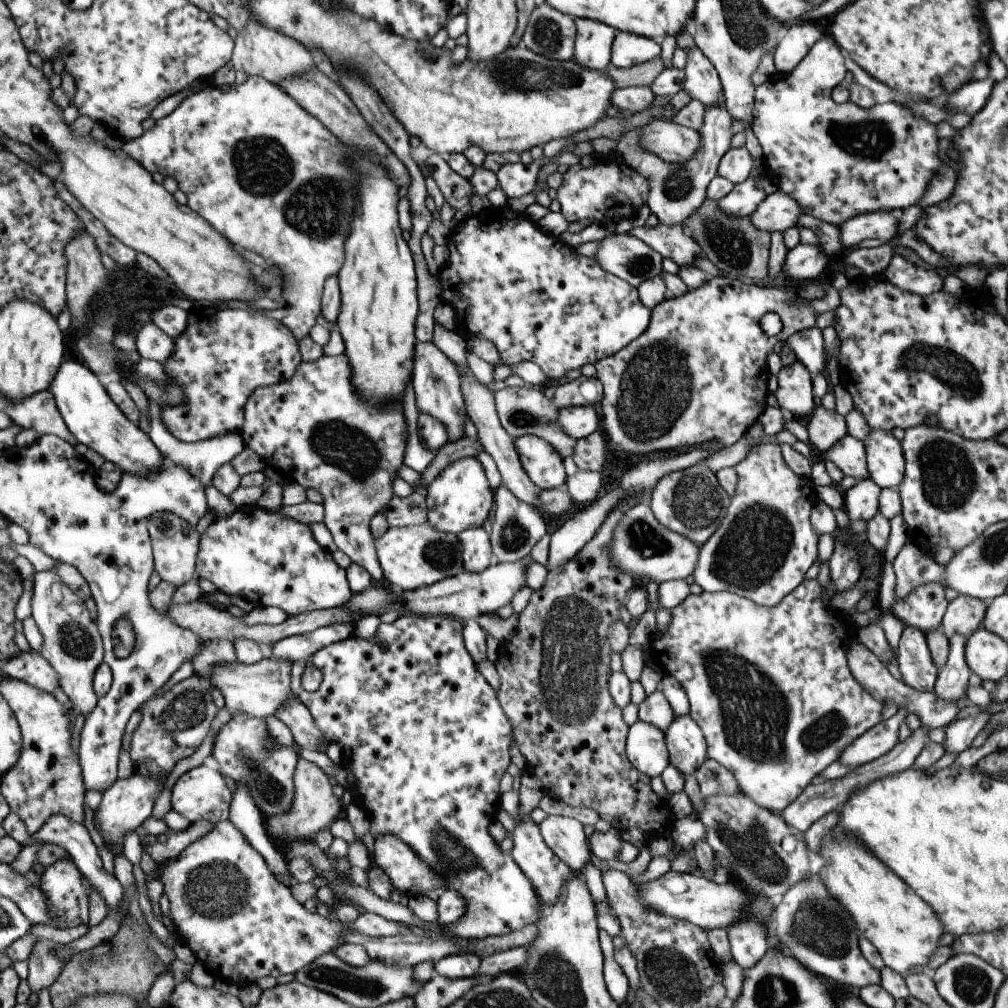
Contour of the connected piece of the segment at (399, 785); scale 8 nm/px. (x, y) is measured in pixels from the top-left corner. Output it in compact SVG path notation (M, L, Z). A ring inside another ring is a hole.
M415 613L403 614L394 623L380 623L374 639L366 639L353 635L344 641L333 643L316 652L311 658L312 664L318 668L323 680L316 691L308 692L303 688L303 672L307 668L307 661L297 661L292 666L292 689L298 699L311 711L317 726L324 732L327 743L337 742L341 746L341 759L339 765L348 770L354 778L351 788L355 788L355 795L364 808L371 822L370 832L377 838L381 835L397 835L406 842L428 865L434 868L438 875L445 879L445 888L461 894L465 900L466 912L464 917L454 925L442 924L443 938L472 941L497 935L507 934L512 930L535 925L542 916L542 907L537 902L536 894L527 876L511 860L509 852L503 854L497 848L498 844L487 832L489 822L493 820L495 812L499 812L499 778L511 760L509 759L509 745L513 742L513 724L507 718L500 706L496 692L481 676L476 665L465 650L464 623L445 615L416 615Z

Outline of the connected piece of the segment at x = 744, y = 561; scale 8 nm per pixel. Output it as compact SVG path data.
M767 439L763 443L753 443L747 451L745 458L742 458L735 466L732 466L736 472L736 489L730 498L725 516L721 519L717 530L698 548L698 555L696 563L692 572L695 584L701 587L702 591L708 593L716 593L725 591L736 594L737 596L746 598L755 604L770 607L776 605L784 596L787 596L801 581L803 575L807 572L807 568L816 561L817 556L817 536L813 532L812 526L809 522L810 510L813 503L817 500L815 484L811 478L805 476L798 476L787 467L783 461L779 450L779 445L773 439Z

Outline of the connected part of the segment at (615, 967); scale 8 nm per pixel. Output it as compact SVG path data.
M598 929L598 939L603 955L602 977L607 992L620 1007L621 1003L625 1003L625 996L627 996L630 986L626 976L614 959L614 948L611 945L612 938L605 933L605 930Z

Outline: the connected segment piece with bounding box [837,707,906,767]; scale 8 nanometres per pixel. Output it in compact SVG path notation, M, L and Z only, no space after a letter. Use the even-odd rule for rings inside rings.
M899 707L893 716L866 730L840 752L838 763L858 767L889 752L899 742L897 729L905 716L906 712Z

